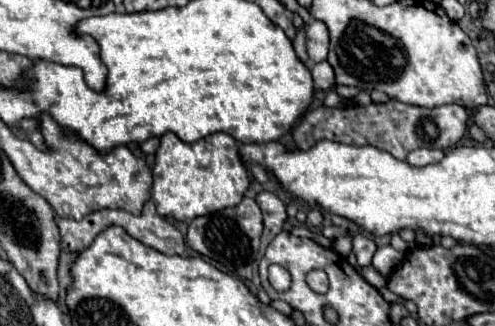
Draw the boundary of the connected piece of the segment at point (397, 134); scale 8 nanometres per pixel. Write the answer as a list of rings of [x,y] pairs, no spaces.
[[[387,101],[387,103],[371,103],[369,107],[361,105],[315,107],[301,117],[299,125],[295,125],[293,141],[301,151],[311,149],[315,143],[323,139],[355,147],[375,145],[377,149],[383,149],[403,161],[409,151],[421,147],[441,149],[441,151],[453,149],[465,135],[465,131],[467,131],[467,109],[461,105],[441,105],[425,109],[401,101]]]

